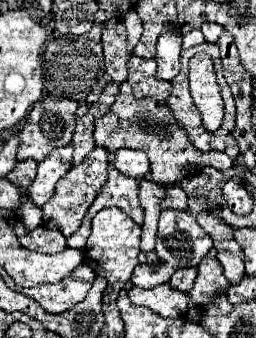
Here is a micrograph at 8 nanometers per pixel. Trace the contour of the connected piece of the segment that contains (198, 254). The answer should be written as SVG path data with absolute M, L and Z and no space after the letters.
M200 195L198 197L190 197L188 201L188 209L186 211L178 211L178 209L164 209L158 221L158 235L156 235L156 255L158 255L158 265L140 265L140 267L148 267L148 273L142 273L138 277L132 277L132 285L140 287L140 289L152 289L160 283L168 283L170 275L180 269L180 267L196 267L200 263L200 259L212 249L212 239L210 235L198 225L198 213L202 213L202 209L208 209L208 201L206 197Z

